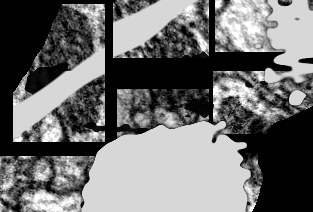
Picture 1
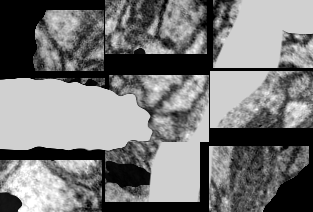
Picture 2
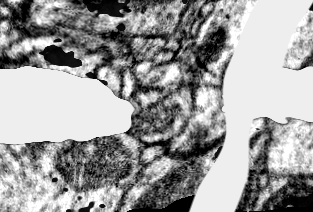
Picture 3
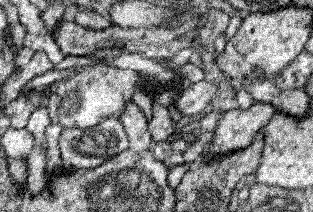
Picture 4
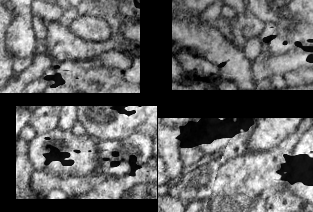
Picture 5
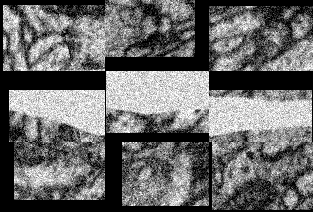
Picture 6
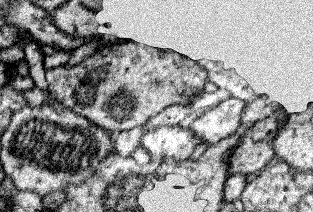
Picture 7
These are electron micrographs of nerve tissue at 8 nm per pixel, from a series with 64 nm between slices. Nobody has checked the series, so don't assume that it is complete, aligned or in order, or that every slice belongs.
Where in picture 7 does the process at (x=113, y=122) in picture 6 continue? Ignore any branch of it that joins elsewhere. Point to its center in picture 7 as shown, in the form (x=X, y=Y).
(x=161, y=143)

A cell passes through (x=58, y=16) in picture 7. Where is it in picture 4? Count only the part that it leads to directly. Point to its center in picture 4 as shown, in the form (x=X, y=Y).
(x=93, y=20)

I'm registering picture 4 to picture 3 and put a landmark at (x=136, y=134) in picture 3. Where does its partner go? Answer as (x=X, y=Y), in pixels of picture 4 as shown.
(x=154, y=163)

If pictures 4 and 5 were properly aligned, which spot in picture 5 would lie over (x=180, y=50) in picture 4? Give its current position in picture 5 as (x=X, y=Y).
(x=211, y=64)

